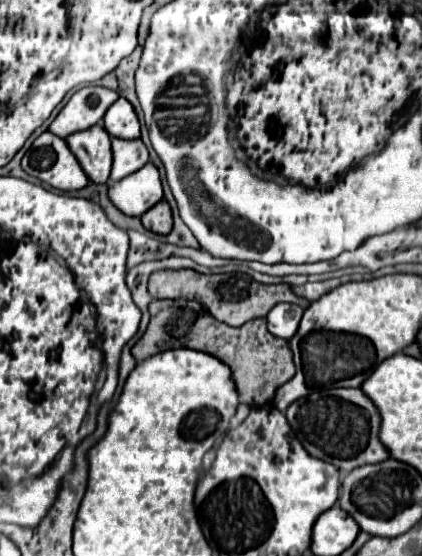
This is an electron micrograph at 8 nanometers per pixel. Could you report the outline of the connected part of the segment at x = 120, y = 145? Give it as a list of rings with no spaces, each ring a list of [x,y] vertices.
[[[111,138],[111,142],[113,142],[113,170],[109,178],[111,184],[141,170],[149,162],[149,152],[141,140]]]

